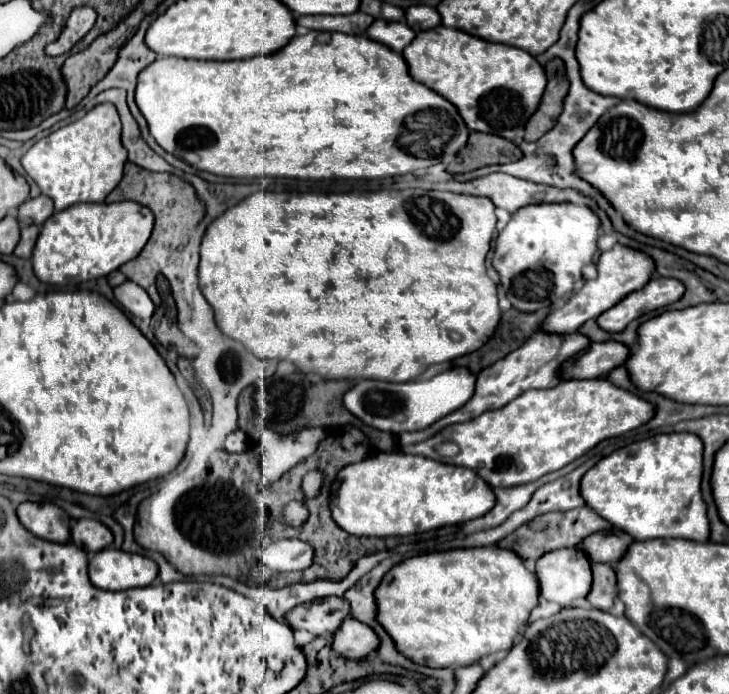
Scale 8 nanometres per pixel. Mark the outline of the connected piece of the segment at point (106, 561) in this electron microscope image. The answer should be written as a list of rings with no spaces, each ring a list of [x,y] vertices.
[[[103,549],[89,561],[89,577],[95,587],[105,591],[125,591],[133,587],[147,587],[159,575],[153,559],[125,553],[121,549]]]

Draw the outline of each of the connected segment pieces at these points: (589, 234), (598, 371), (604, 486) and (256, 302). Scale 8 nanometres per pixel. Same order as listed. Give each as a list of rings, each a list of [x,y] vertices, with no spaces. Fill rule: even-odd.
[[[539,203],[517,209],[499,233],[493,257],[493,267],[499,271],[501,287],[513,307],[519,311],[537,311],[569,295],[581,279],[583,267],[599,253],[599,235],[601,221],[587,205]]]
[[[603,341],[603,343],[591,343],[589,349],[579,353],[577,361],[567,363],[563,367],[565,379],[597,379],[605,377],[611,369],[625,365],[629,359],[631,349],[619,341]]]
[[[667,433],[643,439],[627,445],[603,457],[593,469],[589,469],[581,481],[583,499],[611,525],[631,533],[635,539],[655,537],[683,537],[691,541],[709,541],[709,517],[707,505],[701,495],[703,477],[703,441],[693,433]]]
[[[403,189],[403,191],[373,191],[373,193],[271,193],[271,191],[257,191],[251,197],[243,199],[235,207],[227,209],[221,217],[217,217],[205,231],[203,243],[201,243],[201,261],[199,261],[199,287],[209,301],[209,305],[215,311],[215,323],[223,333],[227,333],[231,339],[243,343],[251,353],[255,353],[261,359],[285,359],[299,367],[303,373],[317,373],[321,377],[329,379],[347,379],[347,377],[365,377],[365,379],[381,379],[381,381],[411,381],[417,379],[429,365],[445,363],[463,355],[469,355],[483,347],[493,333],[497,331],[501,309],[497,305],[497,285],[487,277],[485,271],[485,257],[489,253],[489,243],[495,233],[495,205],[487,197],[469,197],[469,195],[457,195],[447,191],[423,191],[423,189]]]

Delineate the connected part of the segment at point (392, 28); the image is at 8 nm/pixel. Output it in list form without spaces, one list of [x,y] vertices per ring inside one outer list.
[[[375,19],[371,29],[367,29],[367,35],[383,45],[389,45],[393,51],[401,53],[415,37],[415,31],[403,23],[403,21],[387,21],[387,19]]]

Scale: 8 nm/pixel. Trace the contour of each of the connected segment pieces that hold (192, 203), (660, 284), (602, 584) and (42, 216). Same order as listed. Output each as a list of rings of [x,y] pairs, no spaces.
[[[133,163],[125,165],[125,175],[123,175],[121,183],[113,189],[113,193],[109,193],[109,197],[105,201],[107,203],[111,203],[111,201],[137,201],[137,203],[147,205],[153,211],[155,227],[153,227],[151,239],[147,241],[143,251],[131,263],[125,263],[121,267],[121,271],[127,275],[127,279],[141,285],[149,293],[149,297],[153,299],[155,305],[161,305],[161,297],[157,293],[155,279],[161,273],[161,267],[165,267],[171,251],[175,251],[181,243],[185,243],[189,233],[193,233],[193,229],[203,219],[203,215],[205,215],[203,201],[197,197],[193,185],[183,181],[181,177],[171,175],[171,173],[153,173],[153,171],[141,169]]]
[[[653,277],[643,289],[629,293],[615,307],[597,317],[601,329],[609,333],[621,333],[633,319],[651,313],[659,307],[679,301],[685,293],[685,285],[671,277]]]
[[[595,563],[595,585],[591,587],[591,595],[587,595],[587,601],[595,609],[609,611],[615,599],[617,599],[615,567],[609,563]]]
[[[39,195],[35,199],[27,199],[19,207],[19,223],[25,225],[43,225],[53,215],[53,201],[45,195]]]

